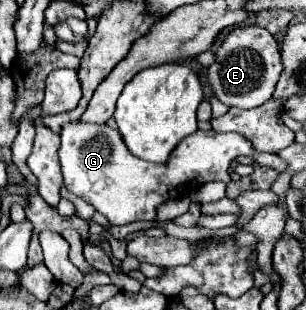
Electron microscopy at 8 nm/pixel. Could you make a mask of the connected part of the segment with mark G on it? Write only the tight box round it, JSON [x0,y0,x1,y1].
[60,121,286,225]

